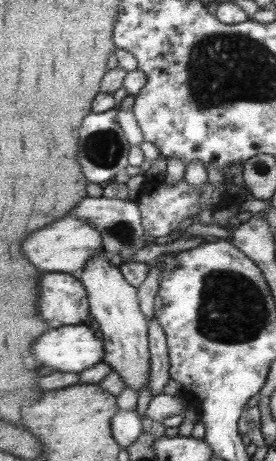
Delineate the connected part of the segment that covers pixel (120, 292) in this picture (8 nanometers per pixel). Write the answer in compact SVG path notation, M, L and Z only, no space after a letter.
M103 251L89 258L77 279L85 288L89 314L102 333L103 357L101 361L115 370L126 388L144 390L149 388L149 352L147 345L147 322L138 306L137 290L124 281L120 271L108 263L108 255Z

